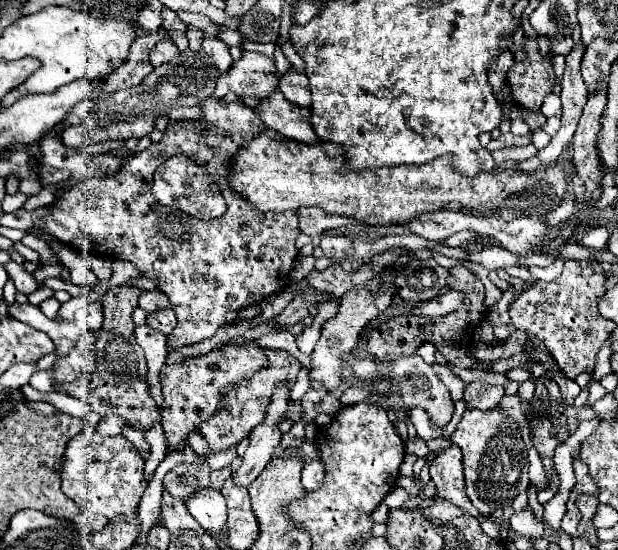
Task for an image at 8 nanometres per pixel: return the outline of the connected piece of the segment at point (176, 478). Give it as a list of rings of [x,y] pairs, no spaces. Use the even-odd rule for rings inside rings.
[[[178,464],[164,476],[164,490],[174,498],[184,500],[192,496],[192,492],[214,488],[222,490],[224,482],[232,476],[230,468],[212,470],[208,464]]]

